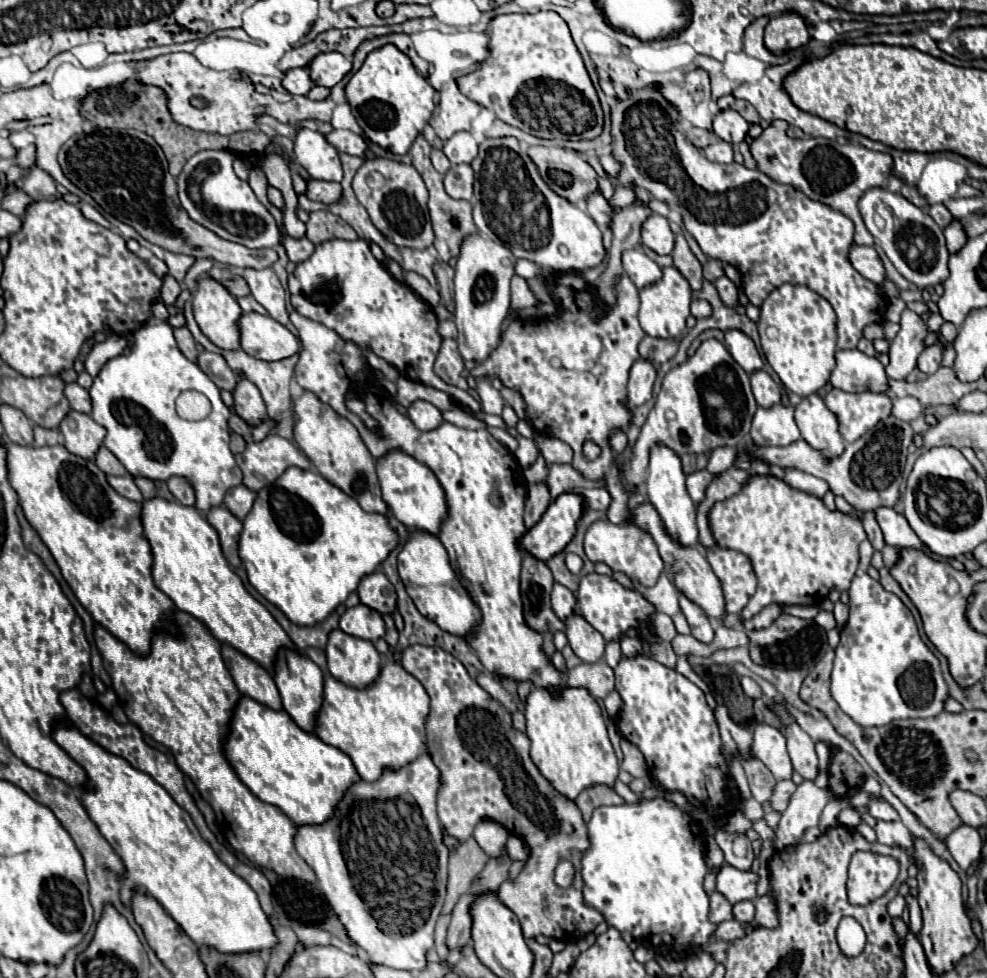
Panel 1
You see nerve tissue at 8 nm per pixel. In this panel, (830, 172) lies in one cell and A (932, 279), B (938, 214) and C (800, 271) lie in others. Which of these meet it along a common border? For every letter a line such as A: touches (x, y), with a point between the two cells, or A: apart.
A: touches (861, 214)
B: apart
C: touches (812, 199)

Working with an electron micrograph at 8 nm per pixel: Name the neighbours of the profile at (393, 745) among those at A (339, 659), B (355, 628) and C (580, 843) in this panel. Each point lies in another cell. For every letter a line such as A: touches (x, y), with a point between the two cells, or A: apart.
A: touches (352, 685)
B: apart
C: touches (429, 701)

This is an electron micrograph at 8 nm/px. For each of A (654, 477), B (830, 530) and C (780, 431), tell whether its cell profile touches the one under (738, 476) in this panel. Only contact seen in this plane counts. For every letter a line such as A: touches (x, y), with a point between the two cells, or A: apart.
A: touches (696, 524)
B: touches (713, 506)
C: apart

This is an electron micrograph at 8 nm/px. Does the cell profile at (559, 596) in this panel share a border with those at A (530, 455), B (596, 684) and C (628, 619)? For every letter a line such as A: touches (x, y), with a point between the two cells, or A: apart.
A: apart
B: apart
C: touches (576, 602)

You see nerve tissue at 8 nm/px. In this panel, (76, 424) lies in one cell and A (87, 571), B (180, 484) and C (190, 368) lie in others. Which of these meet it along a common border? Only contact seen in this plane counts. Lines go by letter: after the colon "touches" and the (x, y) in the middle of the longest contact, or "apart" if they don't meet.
A: touches (74, 453)
B: apart
C: touches (101, 425)

